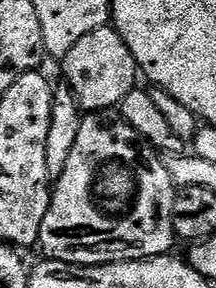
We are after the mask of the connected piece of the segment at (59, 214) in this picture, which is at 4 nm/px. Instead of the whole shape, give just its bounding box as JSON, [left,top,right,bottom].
[38,113,177,267]

